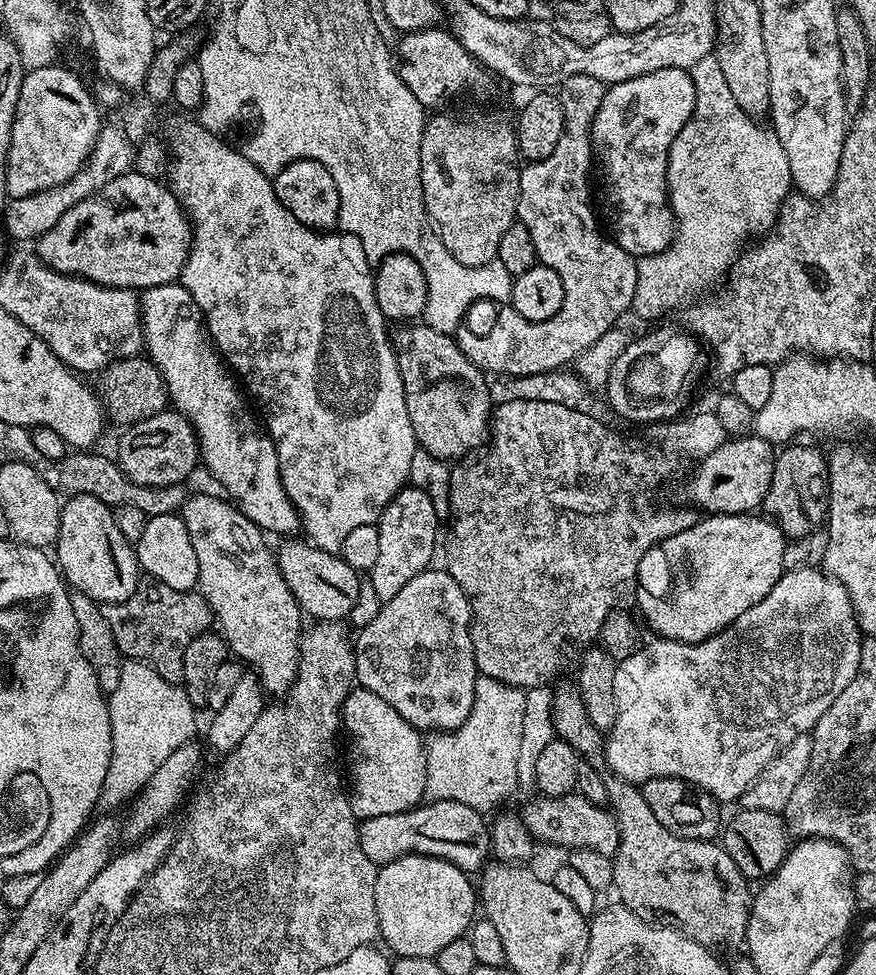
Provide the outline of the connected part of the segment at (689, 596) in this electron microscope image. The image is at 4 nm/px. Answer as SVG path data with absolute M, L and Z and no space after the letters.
M715 514L705 515L697 519L686 530L674 534L669 540L664 540L644 555L642 562L636 571L635 583L640 584L640 593L636 600L640 603L639 615L648 619L647 627L656 628L660 624L660 615L664 608L660 600L673 600L681 604L680 612L684 615L684 628L668 628L662 632L665 640L679 640L688 644L698 644L701 640L710 638L721 632L729 624L738 618L738 614L746 614L750 606L762 602L770 590L780 580L786 571L784 565L786 559L786 537L784 531L772 520L760 514L730 514L718 516Z

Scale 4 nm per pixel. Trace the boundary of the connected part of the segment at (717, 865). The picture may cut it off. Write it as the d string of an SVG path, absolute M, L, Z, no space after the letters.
M642 802L615 805L614 811L620 827L620 845L612 860L612 884L620 895L619 903L645 918L665 916L668 919L665 921L677 932L683 932L705 948L715 949L716 944L743 945L748 934L748 913L754 892L748 889L748 877L742 874L742 870L738 870L734 858L730 858L727 850L719 843L711 844L708 840L700 840L704 838L693 838L662 826L662 822L654 818L650 806Z

